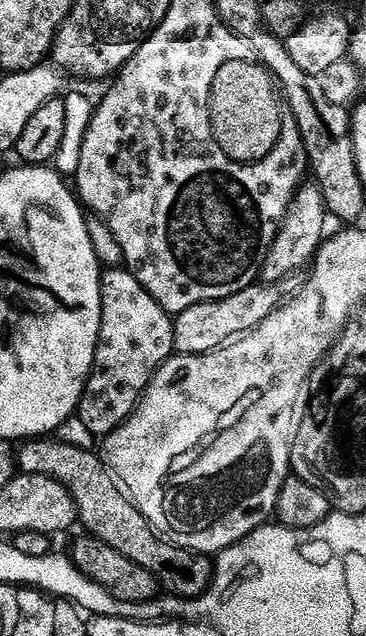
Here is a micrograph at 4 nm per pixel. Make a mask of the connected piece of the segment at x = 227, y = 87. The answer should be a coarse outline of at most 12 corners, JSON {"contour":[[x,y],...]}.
{"contour":[[266,67],[219,73],[213,115],[237,159],[265,155],[289,105]]}

